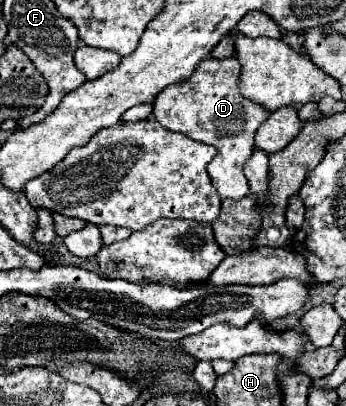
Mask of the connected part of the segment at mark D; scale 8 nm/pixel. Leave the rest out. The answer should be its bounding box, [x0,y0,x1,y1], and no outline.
[154,56,270,200]

